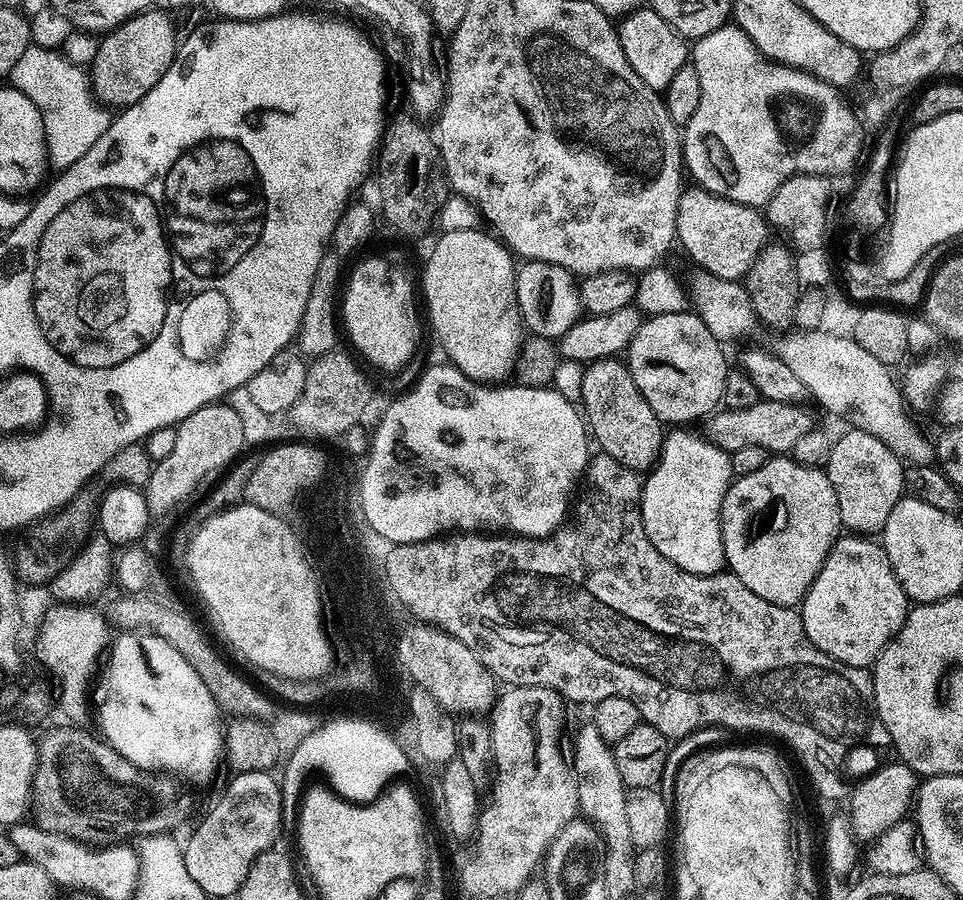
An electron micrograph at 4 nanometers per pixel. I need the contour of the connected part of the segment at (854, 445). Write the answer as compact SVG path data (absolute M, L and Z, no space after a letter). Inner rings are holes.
M853 427L844 431L848 432L836 436L826 465L830 486L834 486L834 495L838 498L841 525L852 534L883 533L886 518L890 518L894 506L898 506L906 492L905 461L874 434Z

